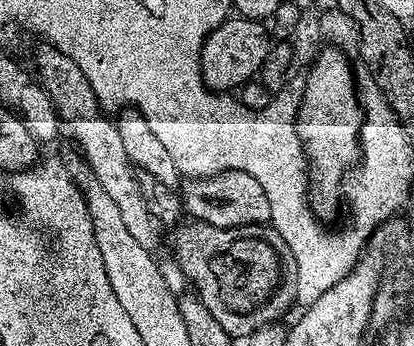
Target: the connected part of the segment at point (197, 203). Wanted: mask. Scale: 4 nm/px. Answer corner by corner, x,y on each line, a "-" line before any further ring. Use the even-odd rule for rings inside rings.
227,171
220,175
212,175
209,179
187,178
181,184
180,194
185,214
191,220
200,223
216,225
217,227
248,227
257,223
266,225
272,219
270,202
264,193
264,188
260,186
260,181
256,181
256,177
248,177
248,173
243,171

